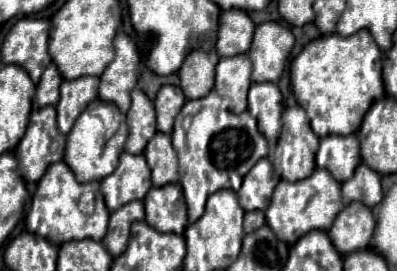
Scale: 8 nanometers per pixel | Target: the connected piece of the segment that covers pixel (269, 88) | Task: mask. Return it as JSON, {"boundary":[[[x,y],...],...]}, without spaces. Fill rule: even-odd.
{"boundary":[[[262,82],[250,86],[248,112],[256,116],[258,130],[262,130],[262,134],[268,138],[270,144],[278,140],[278,130],[282,126],[280,122],[282,110],[284,110],[282,94],[274,82]]]}

